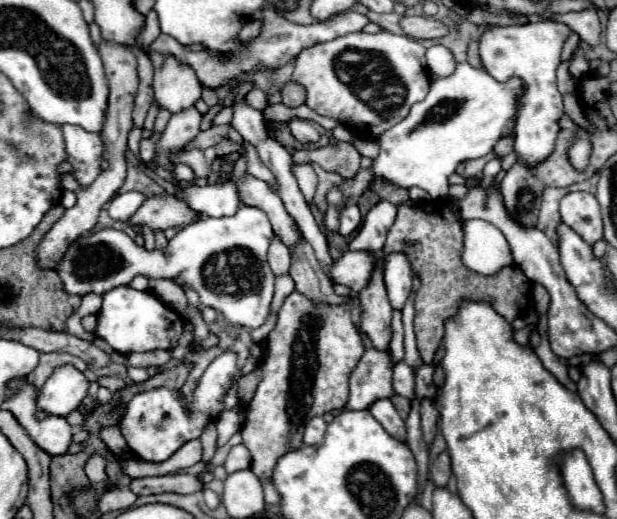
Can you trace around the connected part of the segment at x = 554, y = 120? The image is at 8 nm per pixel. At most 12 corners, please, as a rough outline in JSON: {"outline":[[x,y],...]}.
{"outline":[[564,23],[494,25],[484,69],[520,77],[514,151],[528,165],[556,143]]}

